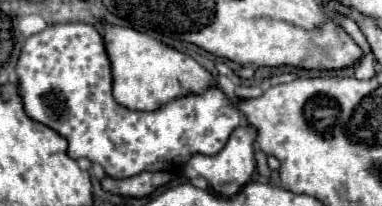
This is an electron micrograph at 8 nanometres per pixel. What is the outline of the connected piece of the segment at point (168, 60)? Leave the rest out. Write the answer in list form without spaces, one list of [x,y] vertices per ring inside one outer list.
[[[104,25],[104,43],[112,63],[114,99],[126,109],[156,111],[174,99],[200,95],[212,87],[218,87],[216,75],[204,69],[196,59],[146,33],[118,25]]]

